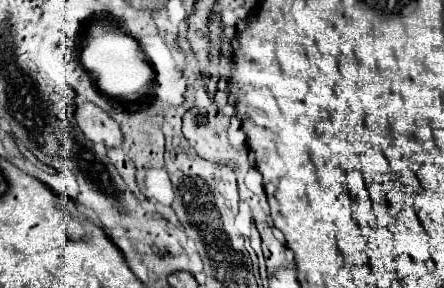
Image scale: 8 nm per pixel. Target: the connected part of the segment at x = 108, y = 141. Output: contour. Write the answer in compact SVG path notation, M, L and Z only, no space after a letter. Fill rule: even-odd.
M84 102L76 108L76 122L84 136L92 142L104 144L106 148L120 148L122 146L122 132L102 108Z

